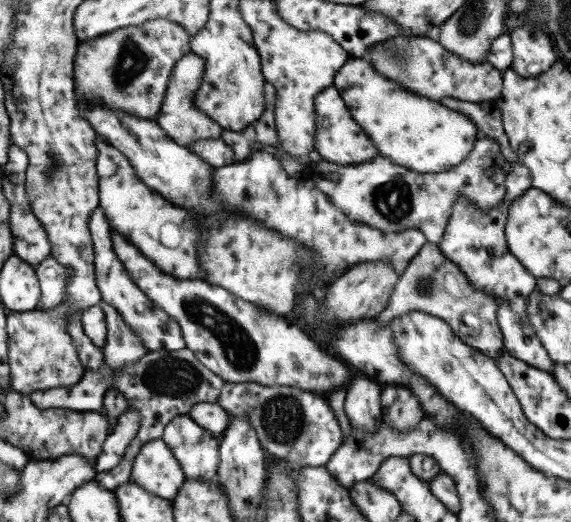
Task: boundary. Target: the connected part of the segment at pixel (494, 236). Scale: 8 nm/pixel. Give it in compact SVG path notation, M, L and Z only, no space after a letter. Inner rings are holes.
M515 160L504 178L505 194L501 202L487 210L479 210L464 196L454 197L452 215L446 222L441 240L437 243L440 251L453 264L456 264L468 281L479 292L493 295L497 304L495 320L502 336L502 346L509 356L525 362L531 368L552 374L554 363L548 358L547 352L536 338L529 320L527 320L527 296L535 289L535 277L508 251L504 237L504 224L508 215L510 202L521 196L531 187L530 174L527 168Z

